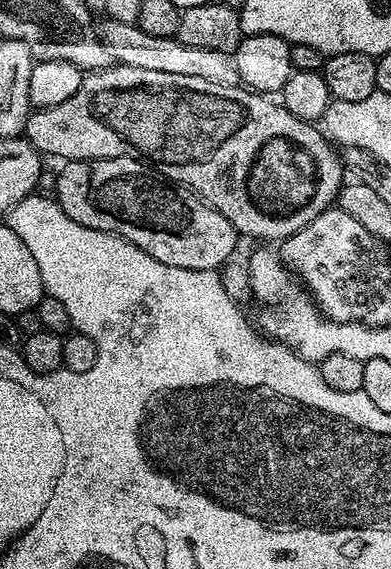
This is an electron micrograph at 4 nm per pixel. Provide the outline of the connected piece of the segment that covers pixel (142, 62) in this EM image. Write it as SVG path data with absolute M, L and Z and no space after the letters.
M105 18L99 24L99 35L113 55L117 64L135 66L139 70L159 70L162 74L187 74L187 78L207 78L207 82L219 82L223 86L238 86L241 79L232 55L215 50L203 50L197 46L187 46L181 40L168 36L155 38L136 24L124 24Z

